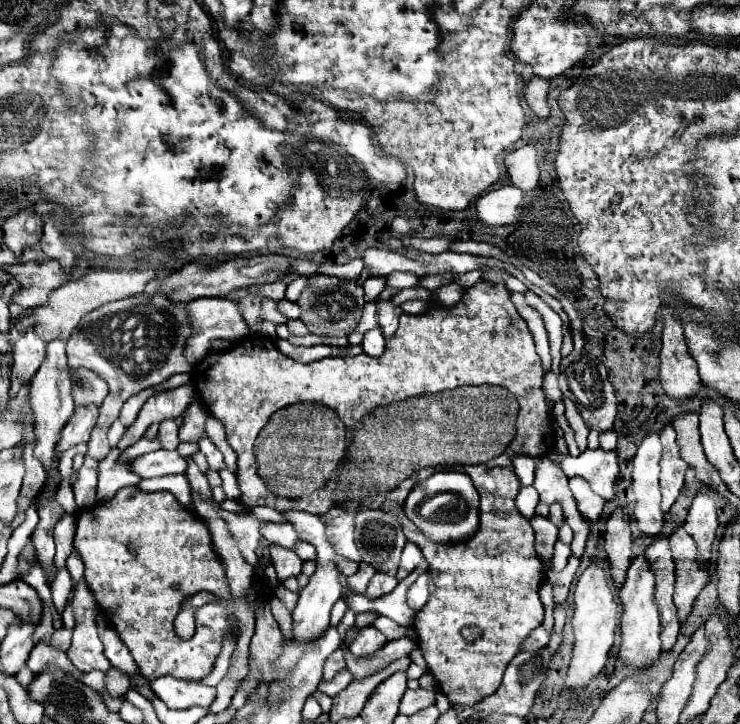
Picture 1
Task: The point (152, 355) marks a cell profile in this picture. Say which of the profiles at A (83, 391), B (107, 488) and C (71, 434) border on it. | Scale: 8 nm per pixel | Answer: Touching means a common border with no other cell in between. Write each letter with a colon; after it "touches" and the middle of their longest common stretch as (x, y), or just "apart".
A: touches (94, 373)
B: touches (105, 455)
C: touches (95, 424)

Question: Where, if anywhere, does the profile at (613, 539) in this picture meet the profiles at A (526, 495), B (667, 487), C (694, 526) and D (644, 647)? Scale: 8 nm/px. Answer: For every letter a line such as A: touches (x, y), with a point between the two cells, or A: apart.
A: apart
B: apart
C: apart
D: touches (624, 579)

